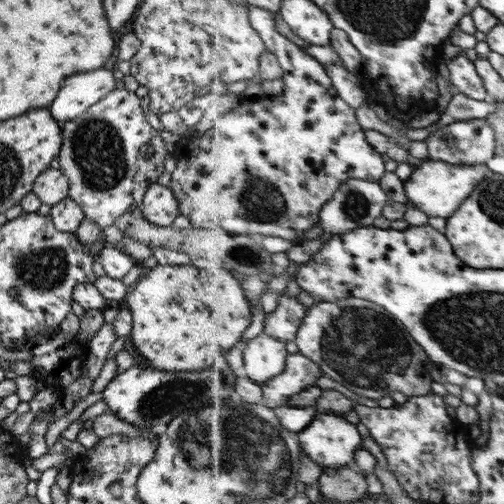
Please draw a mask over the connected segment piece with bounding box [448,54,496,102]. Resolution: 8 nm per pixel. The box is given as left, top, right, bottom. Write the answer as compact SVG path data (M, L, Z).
M465 54L450 60L448 65L452 74L452 82L460 92L476 100L494 102L496 98L488 90L483 77L474 60L467 58Z

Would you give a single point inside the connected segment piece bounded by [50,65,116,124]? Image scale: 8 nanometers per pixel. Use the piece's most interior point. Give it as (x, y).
(81, 91)

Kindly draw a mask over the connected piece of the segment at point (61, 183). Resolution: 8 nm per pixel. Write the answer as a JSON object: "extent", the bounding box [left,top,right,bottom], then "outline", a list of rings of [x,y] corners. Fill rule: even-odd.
{"extent":[32,167,69,206],"outline":[[[50,167],[37,176],[32,191],[44,204],[52,206],[69,196],[69,182],[60,169]]]}

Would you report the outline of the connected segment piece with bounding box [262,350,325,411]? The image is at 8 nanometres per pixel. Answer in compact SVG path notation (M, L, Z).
M299 350L289 356L288 369L282 375L262 384L264 404L279 411L291 396L318 386L324 375L321 364Z

